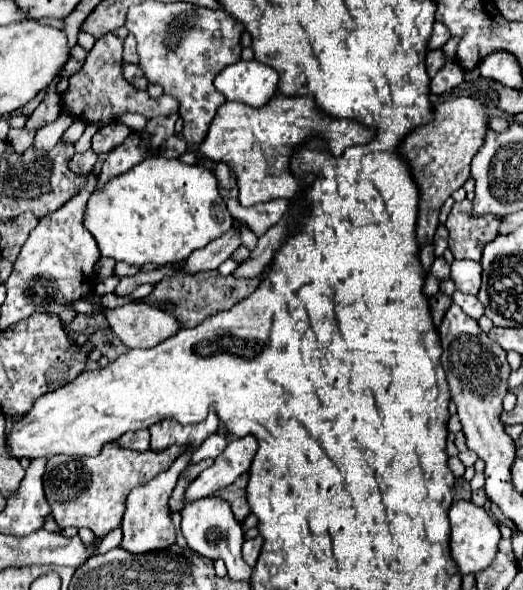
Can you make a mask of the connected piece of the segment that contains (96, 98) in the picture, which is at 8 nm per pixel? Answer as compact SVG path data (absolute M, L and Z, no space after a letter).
M105 34L103 38L97 38L95 46L89 50L87 60L83 68L69 78L69 88L61 94L61 112L83 120L85 124L97 124L97 126L107 126L109 122L119 122L119 118L125 112L137 112L143 114L147 120L157 118L157 116L171 116L179 112L179 102L173 96L159 96L159 98L149 98L147 92L133 88L121 72L123 64L123 40Z

